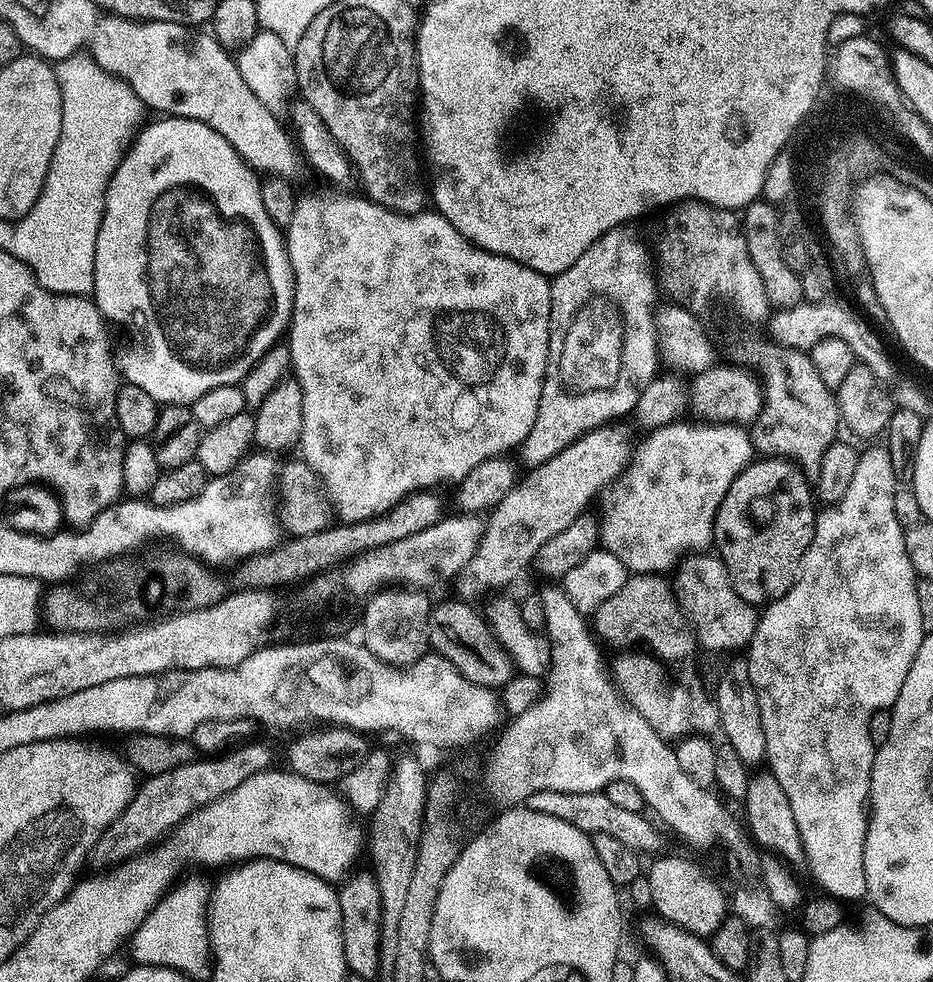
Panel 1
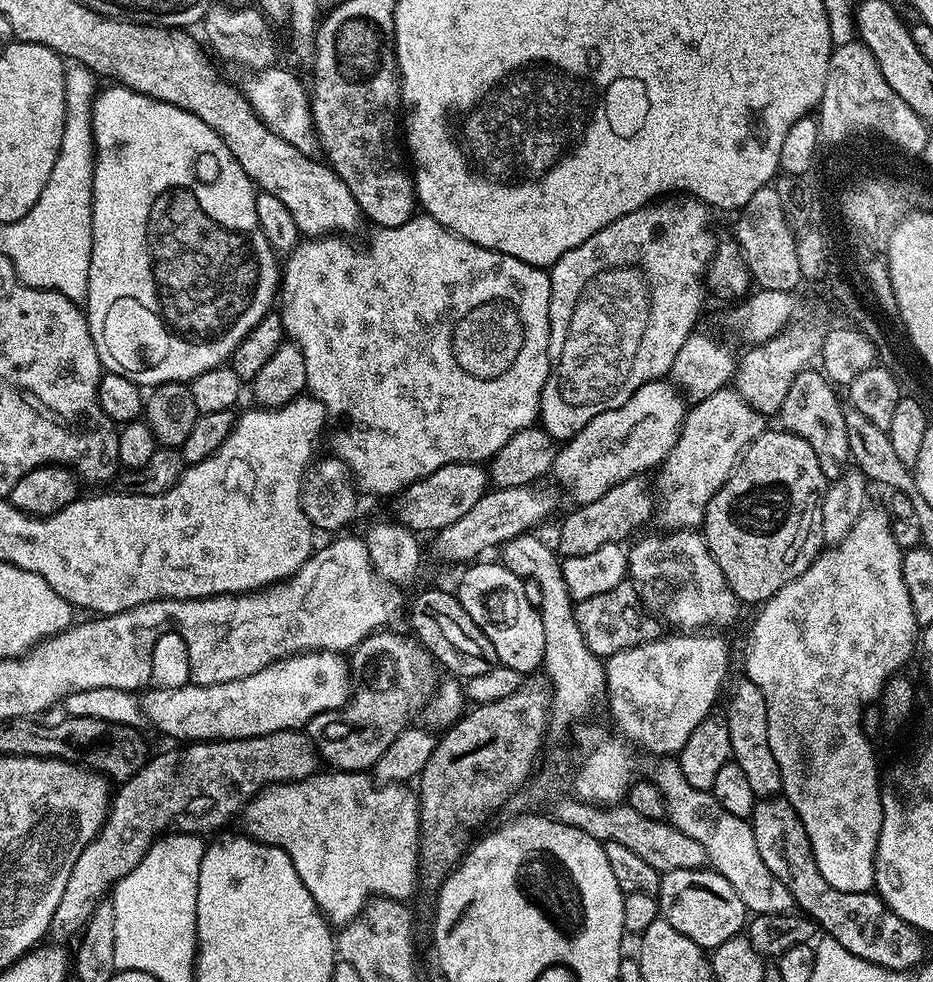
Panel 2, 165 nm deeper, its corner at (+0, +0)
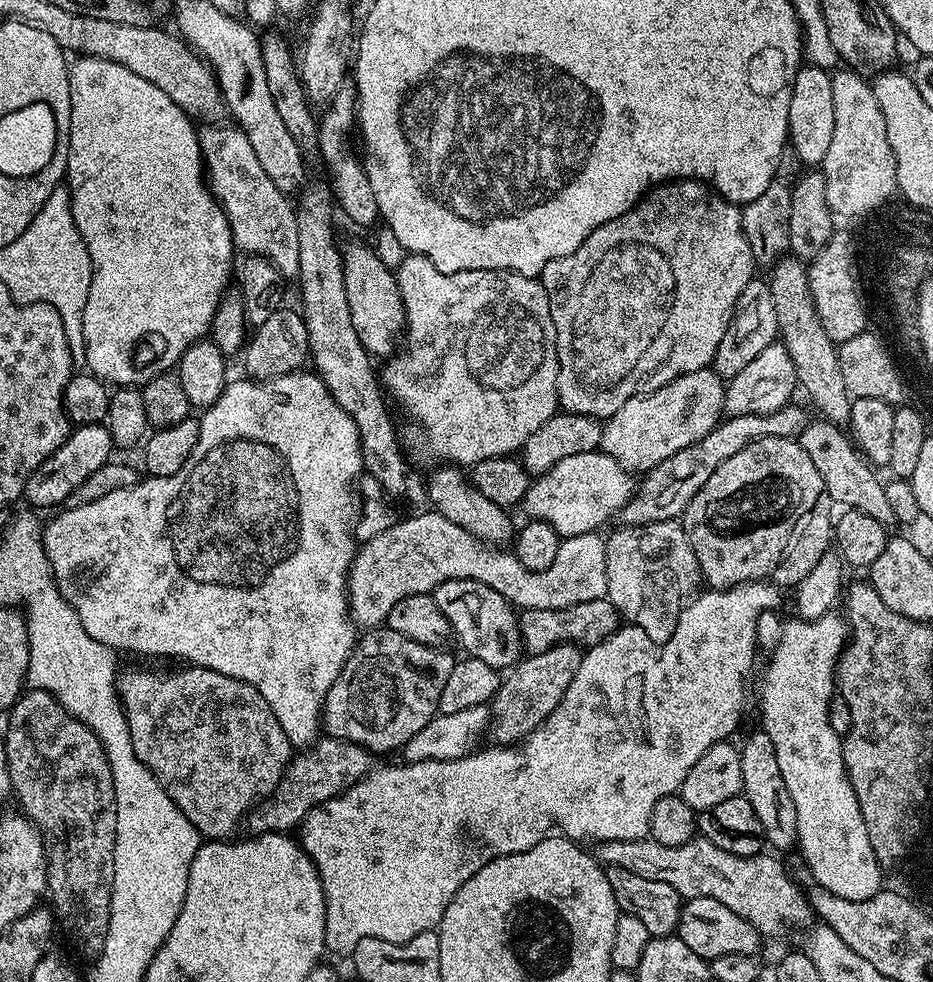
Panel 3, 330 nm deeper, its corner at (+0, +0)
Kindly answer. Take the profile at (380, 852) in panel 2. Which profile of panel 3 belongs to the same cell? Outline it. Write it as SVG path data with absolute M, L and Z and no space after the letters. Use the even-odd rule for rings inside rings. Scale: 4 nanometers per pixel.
M753 582L727 590L701 591L695 599L685 604L675 628L671 629L670 635L663 642L652 641L642 629L635 626L621 626L614 634L591 645L584 652L578 674L574 674L574 682L566 686L562 702L522 742L515 746L491 746L485 752L477 751L460 760L427 760L413 764L399 762L400 764L392 764L389 768L377 767L339 796L310 809L299 825L298 843L320 872L326 906L325 949L336 956L348 958L358 942L362 942L362 938L377 936L386 942L404 944L418 934L439 929L446 914L446 906L450 906L454 894L462 890L462 882L474 878L474 874L478 874L478 870L482 870L488 860L525 852L530 850L530 846L538 846L538 842L548 836L567 836L577 842L584 842L584 839L596 840L595 842L645 839L648 836L650 810L654 810L654 802L658 802L658 798L679 793L686 774L690 774L690 766L694 766L694 762L698 762L698 758L702 758L702 754L706 754L710 746L727 741L731 737L728 735L739 726L740 715L744 712L744 687L748 684L748 675L751 674L752 663L756 660L756 619L767 608L779 606L780 592L781 589L771 582Z

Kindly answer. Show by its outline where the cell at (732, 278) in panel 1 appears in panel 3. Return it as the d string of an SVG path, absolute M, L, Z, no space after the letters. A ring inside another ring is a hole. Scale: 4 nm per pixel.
M816 418L813 424L812 421L805 423L798 439L802 450L810 454L810 462L814 462L818 474L822 474L828 495L837 505L842 504L841 506L868 514L885 526L895 525L894 510L890 510L890 502L886 502L882 480L868 469L867 462L856 453L857 445L850 439L849 433L844 431L841 425L834 424L831 420Z

